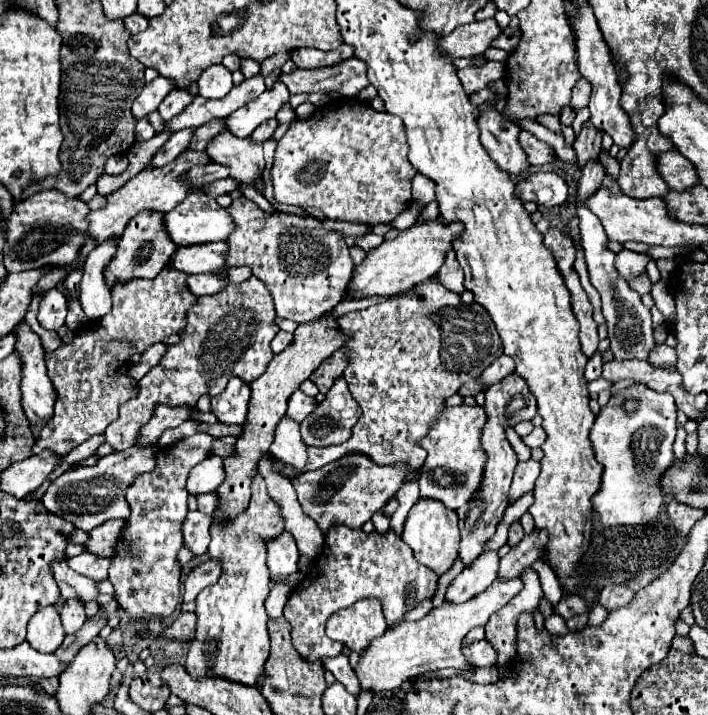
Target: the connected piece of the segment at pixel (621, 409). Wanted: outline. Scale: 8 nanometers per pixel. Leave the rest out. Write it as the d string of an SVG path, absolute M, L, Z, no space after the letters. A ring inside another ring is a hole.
M632 385L614 393L608 405L600 409L590 431L590 441L604 467L600 489L592 497L594 511L602 525L656 523L666 501L662 477L676 461L672 449L674 437L676 405L668 393L656 393L644 385Z

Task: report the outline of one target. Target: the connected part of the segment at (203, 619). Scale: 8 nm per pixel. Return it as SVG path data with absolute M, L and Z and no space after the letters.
M260 473L252 477L252 499L248 509L234 519L214 517L210 527L210 559L220 561L220 579L204 589L196 597L196 637L188 651L188 673L194 677L220 675L230 681L256 685L258 675L268 659L268 615L264 611L264 599L270 593L272 579L266 565L266 543L284 533L284 517L278 503L268 495Z

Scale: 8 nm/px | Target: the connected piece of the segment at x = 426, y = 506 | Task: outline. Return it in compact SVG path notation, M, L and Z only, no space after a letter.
M420 497L416 501L416 505L410 509L408 519L404 523L404 531L402 537L406 541L406 545L412 547L414 557L434 569L438 575L446 573L450 569L450 565L456 561L456 551L458 551L458 543L460 543L460 533L458 533L458 515L456 511L448 509L444 503L430 499L430 497Z

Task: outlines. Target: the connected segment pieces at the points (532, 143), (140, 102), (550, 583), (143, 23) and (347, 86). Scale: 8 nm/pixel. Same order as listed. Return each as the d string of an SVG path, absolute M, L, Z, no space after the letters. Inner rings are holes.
M520 131L520 145L528 153L528 161L532 161L534 167L540 167L544 163L554 163L556 161L556 151L544 141L538 141L532 133Z
M156 77L154 81L146 83L142 93L132 105L132 113L136 113L136 119L146 117L148 113L156 111L158 105L164 101L164 97L176 87L176 81L170 77Z
M542 559L536 560L531 566L539 575L544 596L552 604L556 606L563 597L563 591L557 582L557 577L551 567Z
M132 13L132 15L128 15L124 19L124 25L132 35L136 35L136 33L140 33L140 31L144 31L148 27L148 19L142 13Z
M352 57L340 65L330 65L322 69L296 69L290 75L280 75L294 93L330 93L338 91L342 97L356 97L364 87L368 87L368 67L364 61Z

